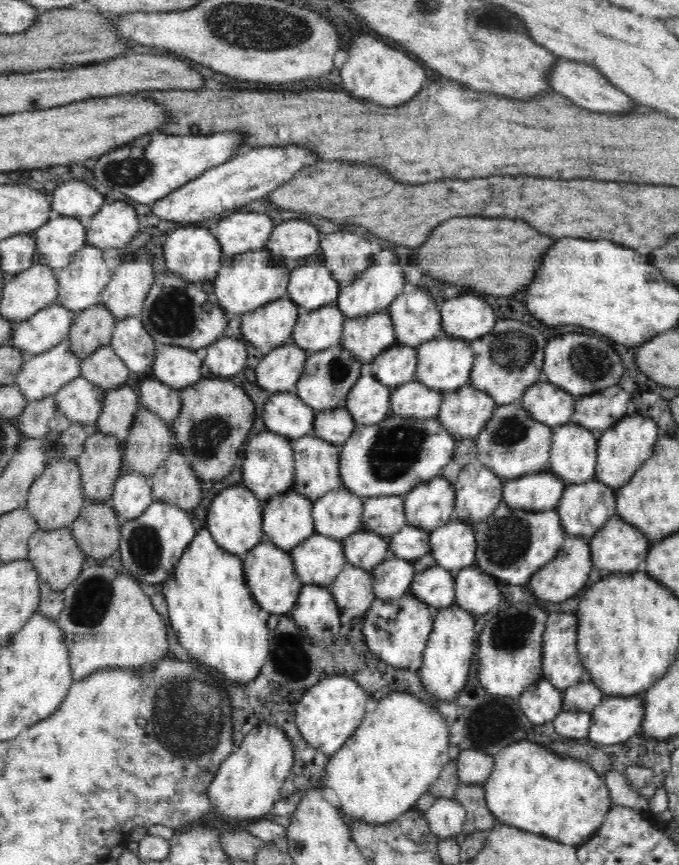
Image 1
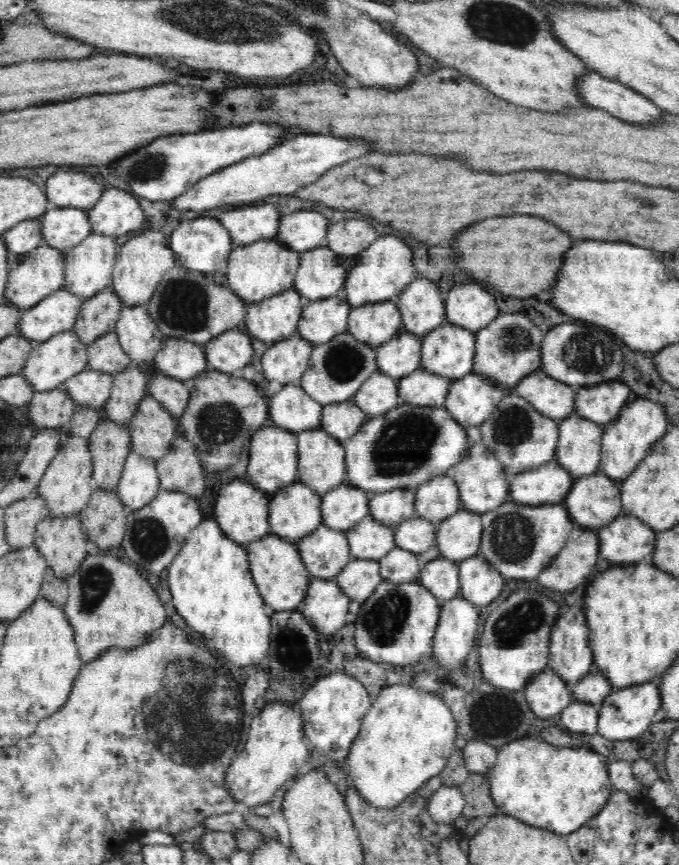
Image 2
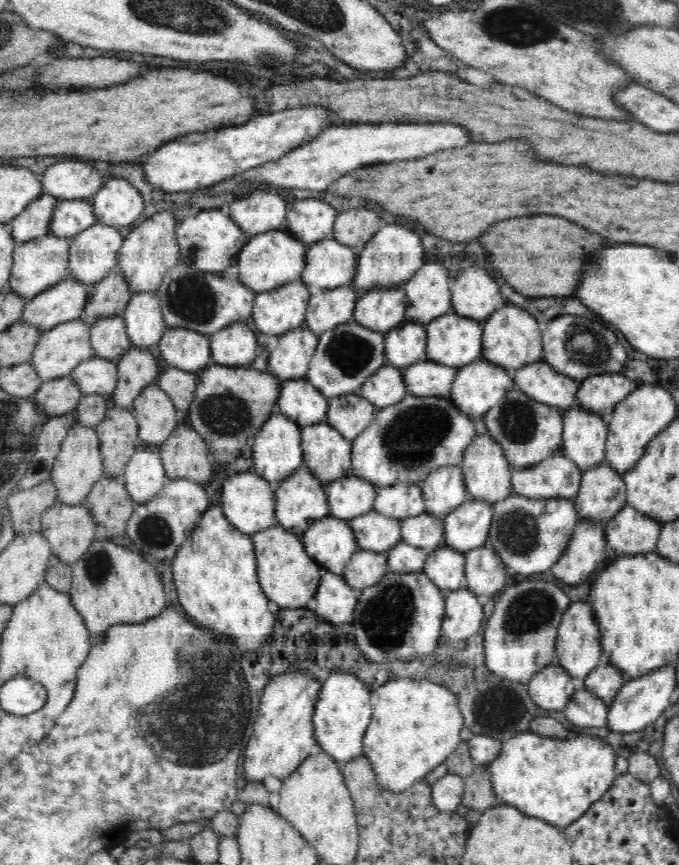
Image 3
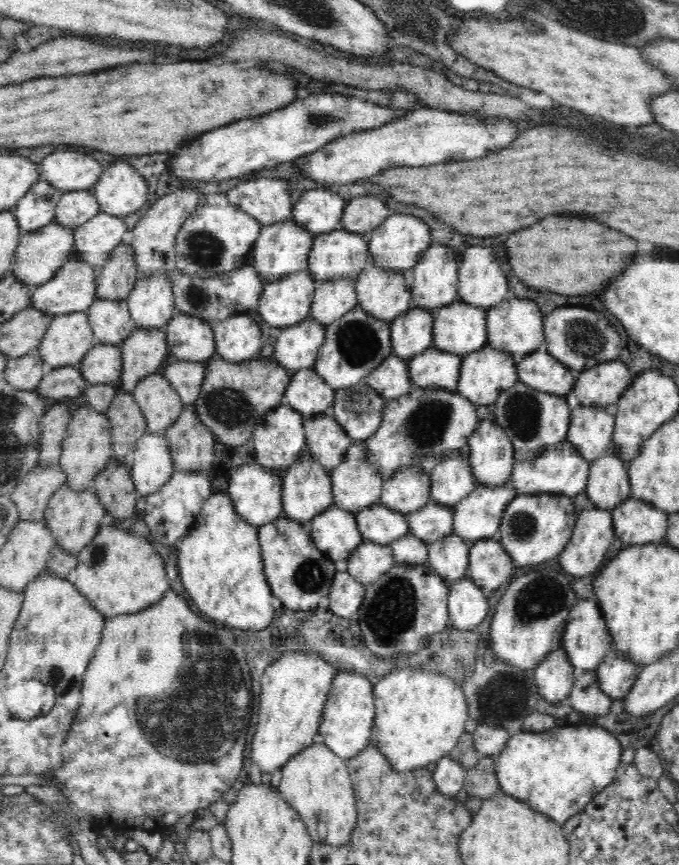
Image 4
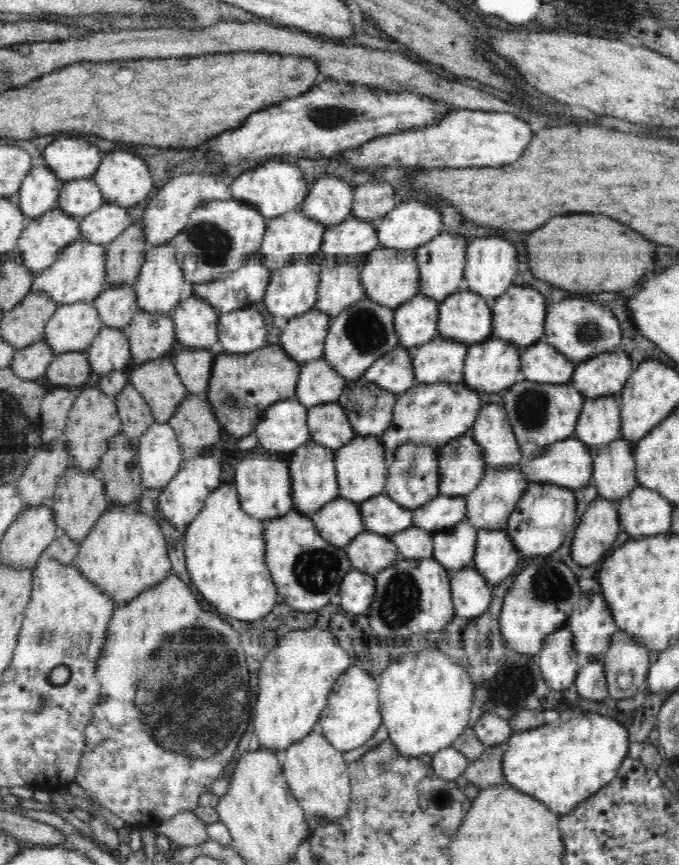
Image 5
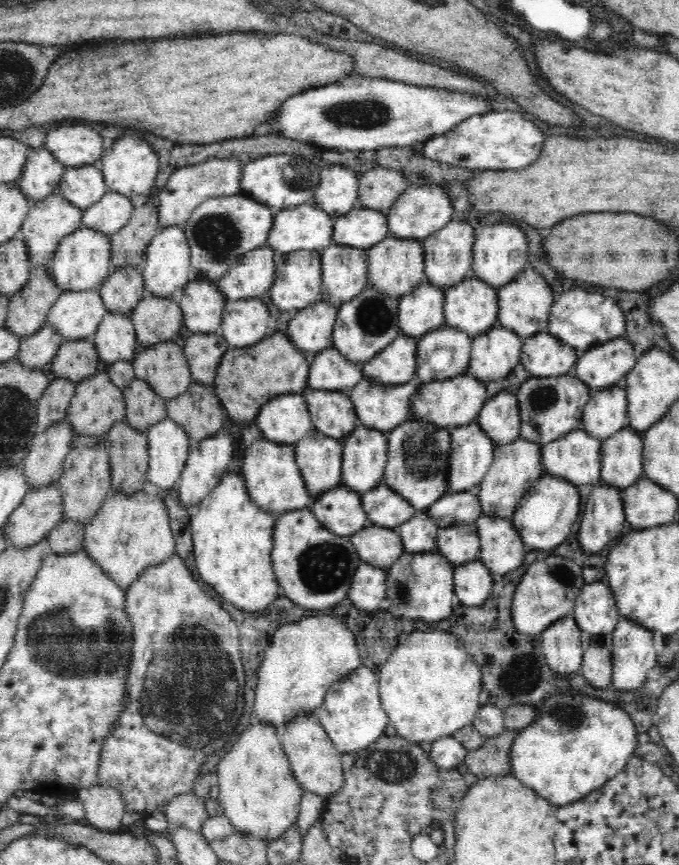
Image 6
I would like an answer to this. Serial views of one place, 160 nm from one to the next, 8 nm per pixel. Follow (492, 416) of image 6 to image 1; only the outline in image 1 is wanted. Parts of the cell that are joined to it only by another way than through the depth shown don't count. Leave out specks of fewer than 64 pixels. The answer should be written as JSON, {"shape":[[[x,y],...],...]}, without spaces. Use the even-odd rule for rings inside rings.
{"shape":[[[466,465],[453,484],[454,518],[474,525],[490,516],[503,501],[503,481],[486,465]]]}

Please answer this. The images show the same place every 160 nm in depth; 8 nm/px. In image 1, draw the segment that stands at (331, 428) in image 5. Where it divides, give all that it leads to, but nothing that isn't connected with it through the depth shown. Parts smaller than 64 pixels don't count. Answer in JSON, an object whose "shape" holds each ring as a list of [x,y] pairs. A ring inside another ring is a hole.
{"shape":[[[313,434],[301,436],[291,440],[294,449],[294,484],[293,488],[308,497],[312,502],[322,498],[326,493],[342,489],[343,482],[340,476],[339,446],[326,442]]]}

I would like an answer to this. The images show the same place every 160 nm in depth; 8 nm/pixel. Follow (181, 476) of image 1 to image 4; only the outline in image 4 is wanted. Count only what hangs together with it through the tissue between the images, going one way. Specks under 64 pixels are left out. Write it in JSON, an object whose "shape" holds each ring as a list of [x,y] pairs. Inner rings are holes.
{"shape":[[[183,405],[180,417],[166,428],[164,435],[170,445],[174,470],[211,470],[217,440],[214,433],[198,419],[194,405]]]}

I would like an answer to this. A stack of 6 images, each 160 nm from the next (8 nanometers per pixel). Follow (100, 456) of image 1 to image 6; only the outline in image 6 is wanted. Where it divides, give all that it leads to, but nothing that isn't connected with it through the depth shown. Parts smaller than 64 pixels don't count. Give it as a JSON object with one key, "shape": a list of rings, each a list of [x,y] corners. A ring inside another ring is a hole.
{"shape":[[[134,378],[122,387],[126,422],[139,431],[168,417],[167,402],[144,380]]]}

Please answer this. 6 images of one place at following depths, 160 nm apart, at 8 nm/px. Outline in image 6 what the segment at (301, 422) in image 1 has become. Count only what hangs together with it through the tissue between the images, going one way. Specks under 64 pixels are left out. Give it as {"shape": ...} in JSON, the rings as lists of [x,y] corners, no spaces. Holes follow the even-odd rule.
{"shape":[[[335,346],[317,352],[309,358],[308,389],[347,393],[364,379],[360,364],[346,359]]]}

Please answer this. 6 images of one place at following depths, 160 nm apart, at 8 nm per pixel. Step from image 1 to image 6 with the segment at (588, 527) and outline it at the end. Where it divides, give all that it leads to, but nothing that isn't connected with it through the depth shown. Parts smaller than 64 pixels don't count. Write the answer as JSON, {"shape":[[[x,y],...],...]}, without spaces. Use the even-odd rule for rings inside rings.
{"shape":[[[628,426],[605,438],[601,450],[600,483],[623,489],[644,475],[642,434]]]}

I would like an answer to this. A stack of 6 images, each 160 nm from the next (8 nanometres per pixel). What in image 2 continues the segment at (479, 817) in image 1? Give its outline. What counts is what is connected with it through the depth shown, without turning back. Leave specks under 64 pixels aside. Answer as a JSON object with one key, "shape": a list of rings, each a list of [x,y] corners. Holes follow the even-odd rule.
{"shape":[[[470,774],[458,787],[466,800],[463,816],[472,820],[478,817],[492,818],[500,811],[491,798],[489,780],[482,774]]]}

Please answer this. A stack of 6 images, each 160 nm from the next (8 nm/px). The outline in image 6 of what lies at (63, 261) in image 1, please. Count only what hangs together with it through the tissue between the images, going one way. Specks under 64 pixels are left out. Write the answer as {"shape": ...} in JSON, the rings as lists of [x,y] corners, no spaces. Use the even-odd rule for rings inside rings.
{"shape":[[[98,164],[65,167],[57,192],[84,210],[98,202],[109,188]]]}

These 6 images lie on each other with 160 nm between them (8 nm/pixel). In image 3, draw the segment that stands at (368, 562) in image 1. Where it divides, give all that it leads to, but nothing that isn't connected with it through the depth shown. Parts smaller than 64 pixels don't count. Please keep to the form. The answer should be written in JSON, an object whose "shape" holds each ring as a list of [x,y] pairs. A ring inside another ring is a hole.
{"shape":[[[374,510],[353,518],[348,524],[362,550],[388,552],[402,541],[400,520]]]}

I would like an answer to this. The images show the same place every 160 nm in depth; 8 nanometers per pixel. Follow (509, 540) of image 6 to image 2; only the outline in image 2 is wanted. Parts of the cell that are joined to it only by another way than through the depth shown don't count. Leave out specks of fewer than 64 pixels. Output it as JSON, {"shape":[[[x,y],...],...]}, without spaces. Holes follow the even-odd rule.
{"shape":[[[480,554],[464,559],[459,565],[460,590],[463,599],[479,609],[490,604],[504,588],[504,578]]]}

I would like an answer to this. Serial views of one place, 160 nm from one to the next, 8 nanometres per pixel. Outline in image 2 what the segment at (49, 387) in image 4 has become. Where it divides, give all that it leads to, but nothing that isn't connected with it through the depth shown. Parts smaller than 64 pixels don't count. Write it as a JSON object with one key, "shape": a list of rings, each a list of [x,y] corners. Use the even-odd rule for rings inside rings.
{"shape":[[[56,387],[49,391],[35,391],[28,402],[31,424],[39,429],[66,430],[76,408],[68,392]]]}

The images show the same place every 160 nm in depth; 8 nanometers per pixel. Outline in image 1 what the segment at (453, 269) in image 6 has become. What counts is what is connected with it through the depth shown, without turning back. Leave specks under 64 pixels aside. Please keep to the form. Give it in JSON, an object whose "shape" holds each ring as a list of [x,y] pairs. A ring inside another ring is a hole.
{"shape":[[[424,288],[405,290],[388,308],[397,344],[415,348],[443,334],[439,305]]]}

